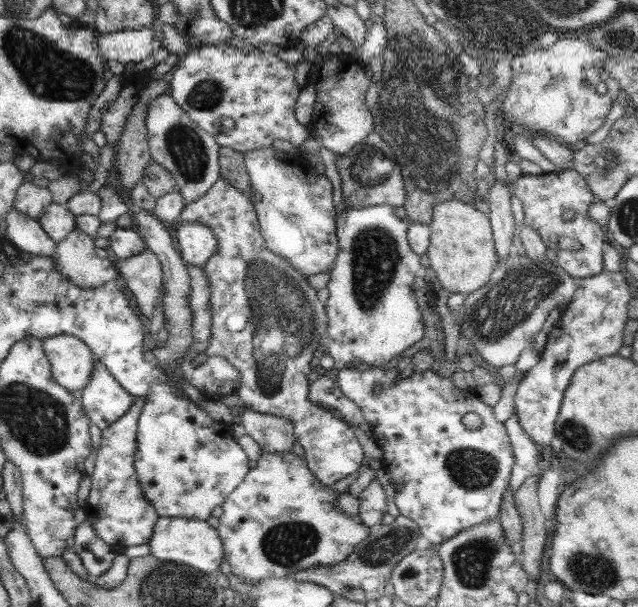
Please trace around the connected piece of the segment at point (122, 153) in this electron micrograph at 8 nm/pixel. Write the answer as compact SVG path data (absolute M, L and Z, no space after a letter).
M164 79L153 80L139 93L127 117L115 155L115 174L119 174L121 190L133 190L142 180L145 167L152 161L149 154L146 116L150 102L167 92Z

